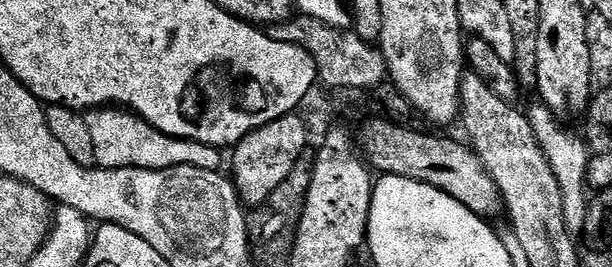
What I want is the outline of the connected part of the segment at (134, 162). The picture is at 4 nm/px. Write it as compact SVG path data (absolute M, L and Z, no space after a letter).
M101 107L87 114L90 139L94 139L96 165L102 169L169 169L170 167L198 167L219 170L221 150L214 145L184 141L158 131L134 113L119 107Z

